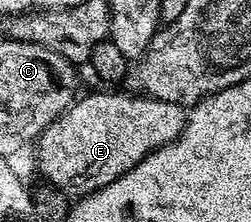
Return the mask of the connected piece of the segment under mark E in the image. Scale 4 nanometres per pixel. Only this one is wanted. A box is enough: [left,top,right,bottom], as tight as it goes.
[35,91,186,199]

